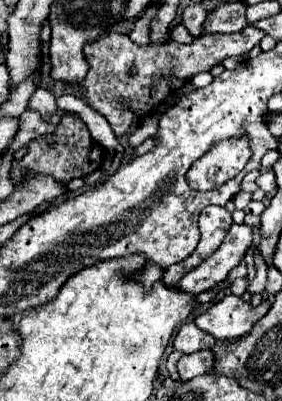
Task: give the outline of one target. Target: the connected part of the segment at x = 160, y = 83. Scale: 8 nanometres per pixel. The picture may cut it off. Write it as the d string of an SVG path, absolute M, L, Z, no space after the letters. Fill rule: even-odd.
M247 25L243 31L229 35L201 35L187 45L177 41L137 45L127 35L109 33L93 43L87 43L83 49L89 71L95 71L95 99L91 101L91 109L101 113L109 121L113 133L121 137L131 131L137 117L145 117L155 107L161 107L193 75L211 71L225 57L247 55L263 37L265 33L255 25ZM131 67L135 67L135 71Z

